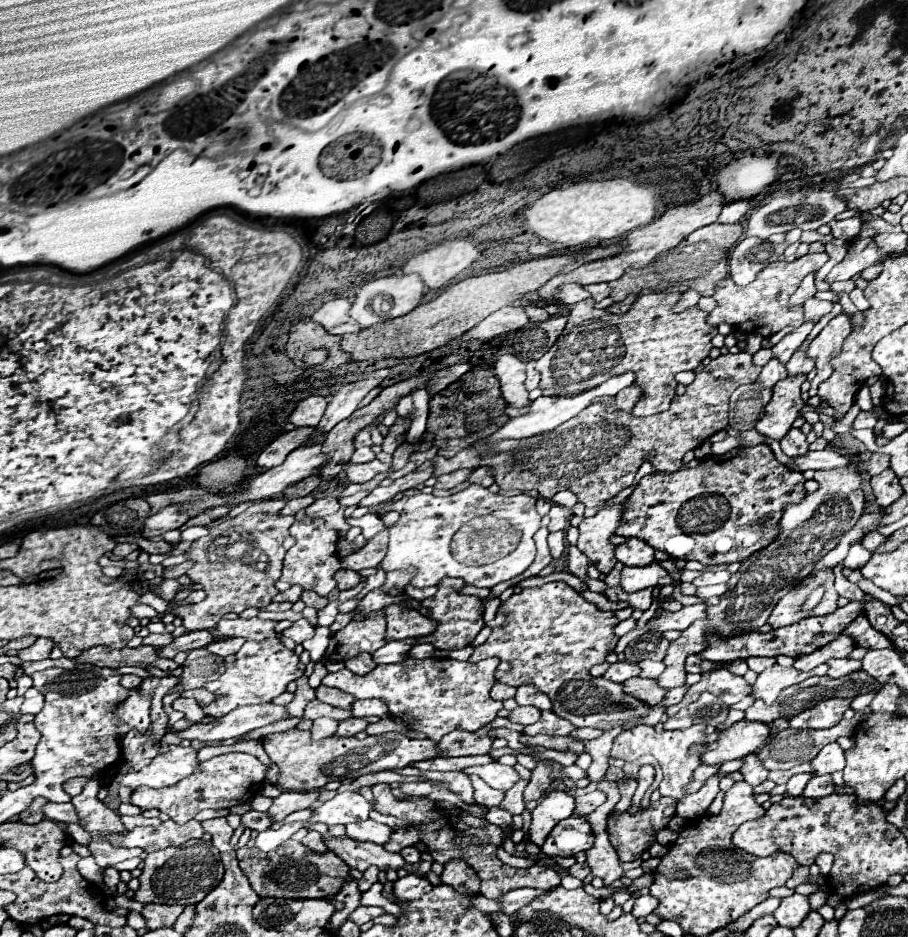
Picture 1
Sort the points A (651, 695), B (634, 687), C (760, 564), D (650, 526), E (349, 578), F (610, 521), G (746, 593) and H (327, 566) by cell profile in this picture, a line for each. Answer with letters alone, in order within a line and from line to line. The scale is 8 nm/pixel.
A B
C G
D
E
F
H

